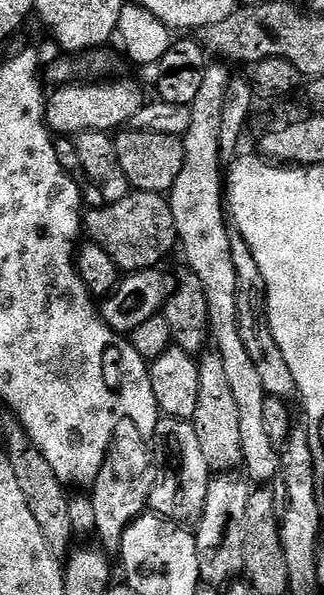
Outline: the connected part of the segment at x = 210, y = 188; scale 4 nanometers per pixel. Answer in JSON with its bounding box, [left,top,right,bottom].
[169,61,280,485]

